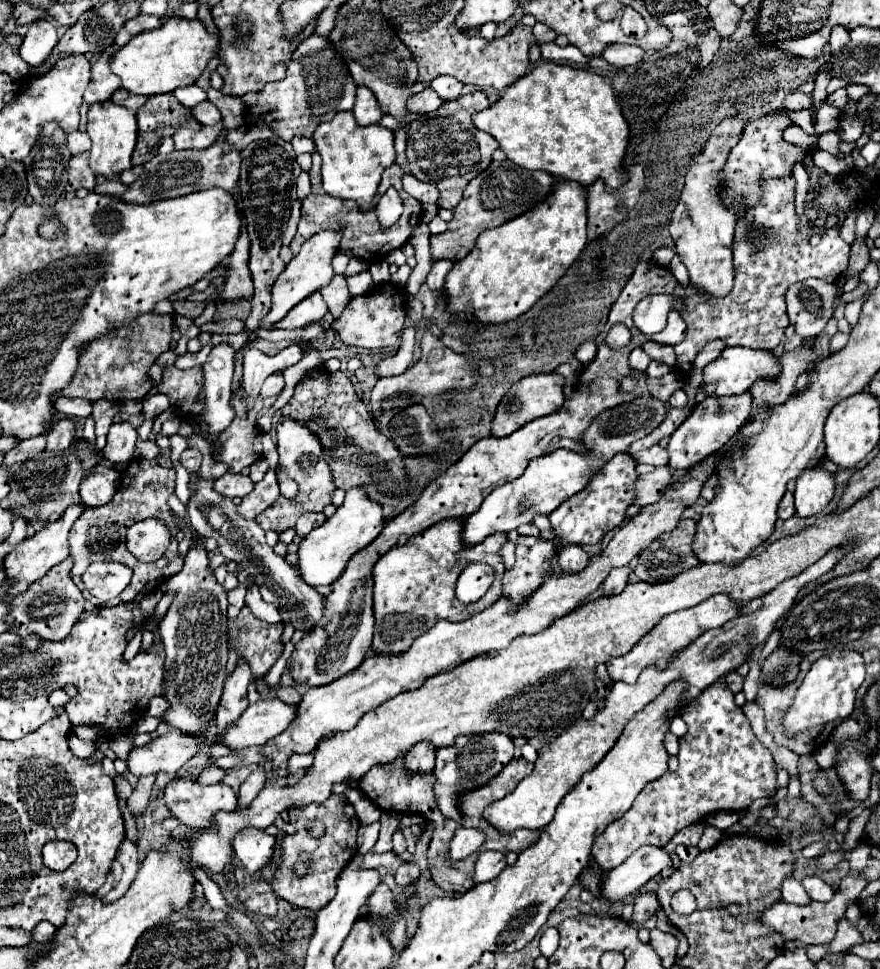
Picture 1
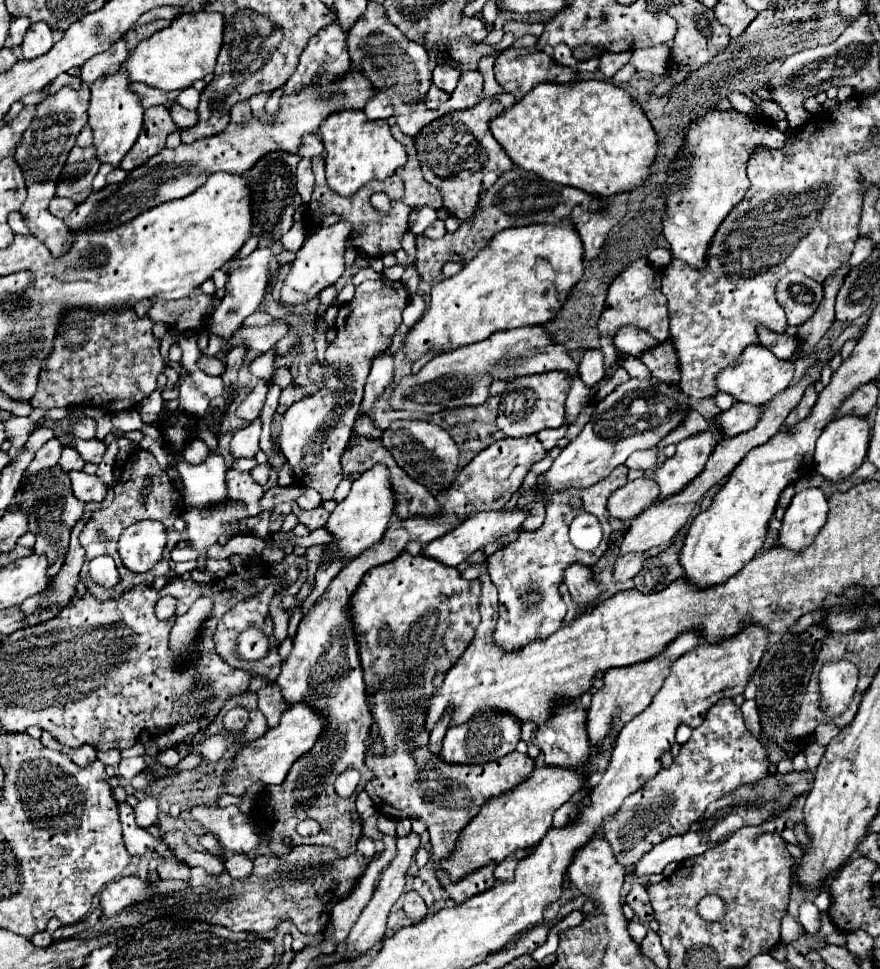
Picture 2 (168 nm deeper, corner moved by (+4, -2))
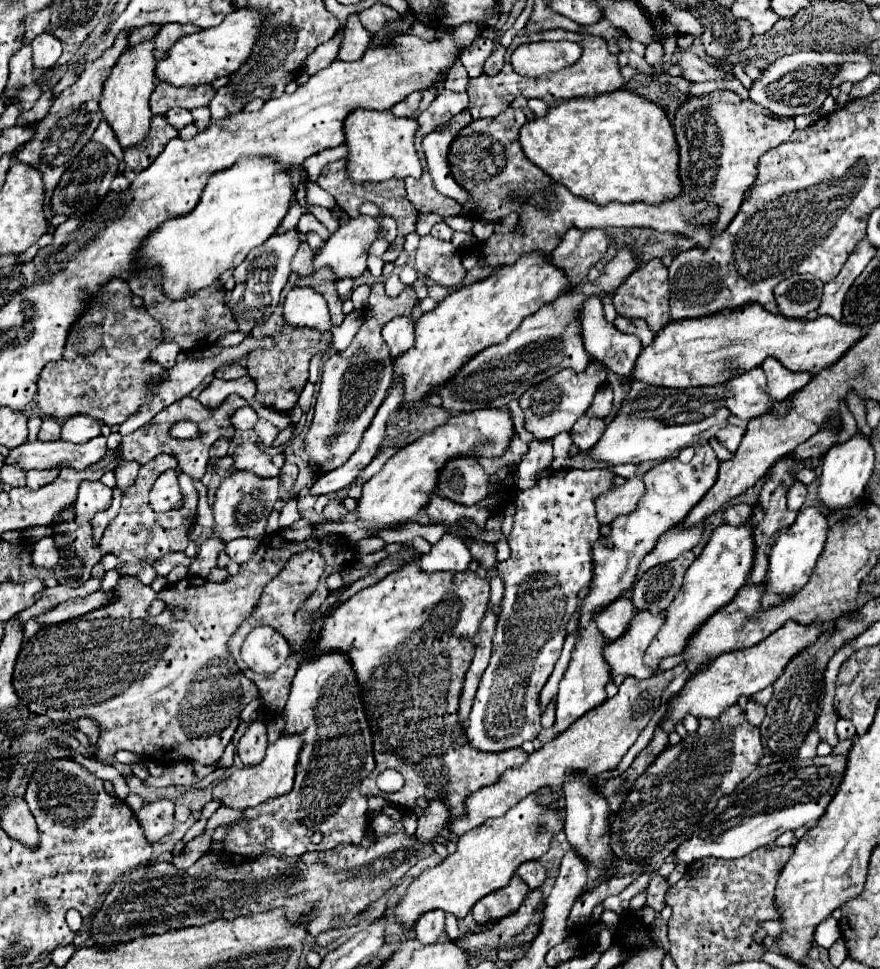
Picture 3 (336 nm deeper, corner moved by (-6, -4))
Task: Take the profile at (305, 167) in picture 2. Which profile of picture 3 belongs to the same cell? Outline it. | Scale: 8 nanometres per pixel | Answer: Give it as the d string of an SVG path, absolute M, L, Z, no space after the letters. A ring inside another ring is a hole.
M307 207L307 209L309 209L309 211L311 211L311 213L329 229L329 233L335 233L335 231L339 229L341 223L331 215L329 209L323 209L323 207Z

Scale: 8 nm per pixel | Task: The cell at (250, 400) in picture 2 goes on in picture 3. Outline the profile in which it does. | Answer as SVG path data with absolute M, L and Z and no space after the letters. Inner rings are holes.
M241 407L231 415L231 423L235 429L253 429L257 423L257 413L251 407Z

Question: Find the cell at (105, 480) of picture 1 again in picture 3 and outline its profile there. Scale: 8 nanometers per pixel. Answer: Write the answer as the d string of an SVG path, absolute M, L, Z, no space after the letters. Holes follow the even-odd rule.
M83 481L75 501L75 519L79 525L89 523L95 513L105 511L111 505L113 491L101 481Z

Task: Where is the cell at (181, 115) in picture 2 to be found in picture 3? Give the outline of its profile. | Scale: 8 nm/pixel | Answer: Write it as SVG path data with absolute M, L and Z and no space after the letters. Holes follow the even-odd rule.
M173 107L171 111L167 111L165 119L167 119L167 123L169 123L169 125L173 125L175 129L183 129L185 125L193 123L191 113L189 113L189 111L183 111L181 107Z

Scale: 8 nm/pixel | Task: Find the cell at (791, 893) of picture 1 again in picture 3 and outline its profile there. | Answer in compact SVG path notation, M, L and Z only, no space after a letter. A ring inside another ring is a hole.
M833 917L825 919L825 921L817 927L817 931L815 931L815 943L821 945L821 947L825 947L825 949L829 949L839 937L841 937L839 923L837 923Z

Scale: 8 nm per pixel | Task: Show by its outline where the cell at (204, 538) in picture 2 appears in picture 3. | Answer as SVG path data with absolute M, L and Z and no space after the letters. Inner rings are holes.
M233 471L231 477L227 477L221 487L217 489L215 503L213 503L213 515L215 515L215 537L219 539L237 539L237 537L253 537L261 539L265 535L267 517L277 501L279 491L279 479L259 479L257 475L251 475L249 471Z

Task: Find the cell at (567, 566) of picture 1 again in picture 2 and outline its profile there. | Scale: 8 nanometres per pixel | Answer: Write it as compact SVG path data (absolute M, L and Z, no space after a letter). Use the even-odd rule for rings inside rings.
M573 563L569 569L565 569L563 583L569 587L569 593L577 605L587 603L601 593L601 587L591 577L591 569L581 563Z

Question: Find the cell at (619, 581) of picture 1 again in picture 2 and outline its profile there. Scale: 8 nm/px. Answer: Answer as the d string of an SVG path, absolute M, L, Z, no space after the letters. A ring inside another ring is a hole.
M629 553L625 557L619 557L613 569L613 581L623 583L633 579L639 571L641 571L641 563L643 563L645 555L643 553Z

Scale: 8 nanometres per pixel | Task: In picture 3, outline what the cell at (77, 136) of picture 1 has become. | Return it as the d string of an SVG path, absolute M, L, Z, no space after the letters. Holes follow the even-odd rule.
M101 121L101 123L99 123L99 127L97 127L93 139L95 139L97 143L105 145L105 147L107 147L107 149L109 149L109 151L119 159L119 161L123 161L123 149L121 149L119 141L115 139L115 133L111 131L111 127L109 127L107 121Z

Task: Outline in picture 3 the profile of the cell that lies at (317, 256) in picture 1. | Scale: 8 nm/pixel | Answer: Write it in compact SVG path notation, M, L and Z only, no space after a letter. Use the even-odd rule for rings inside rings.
M359 215L357 219L343 221L341 227L317 251L315 267L329 265L333 269L333 273L335 273L337 279L343 279L343 277L353 277L355 279L355 277L363 275L363 271L367 269L367 251L369 251L371 243L377 239L377 231L379 231L379 221L375 217Z

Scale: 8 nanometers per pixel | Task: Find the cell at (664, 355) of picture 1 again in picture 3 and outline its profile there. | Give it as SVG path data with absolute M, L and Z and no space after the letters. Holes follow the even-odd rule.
M617 315L617 317L615 317L615 327L617 327L619 331L623 331L623 333L637 335L637 337L641 339L643 347L651 345L651 341L653 341L653 333L651 333L651 329L647 327L647 323L645 323L643 319L627 319L627 317L623 317L623 315Z

